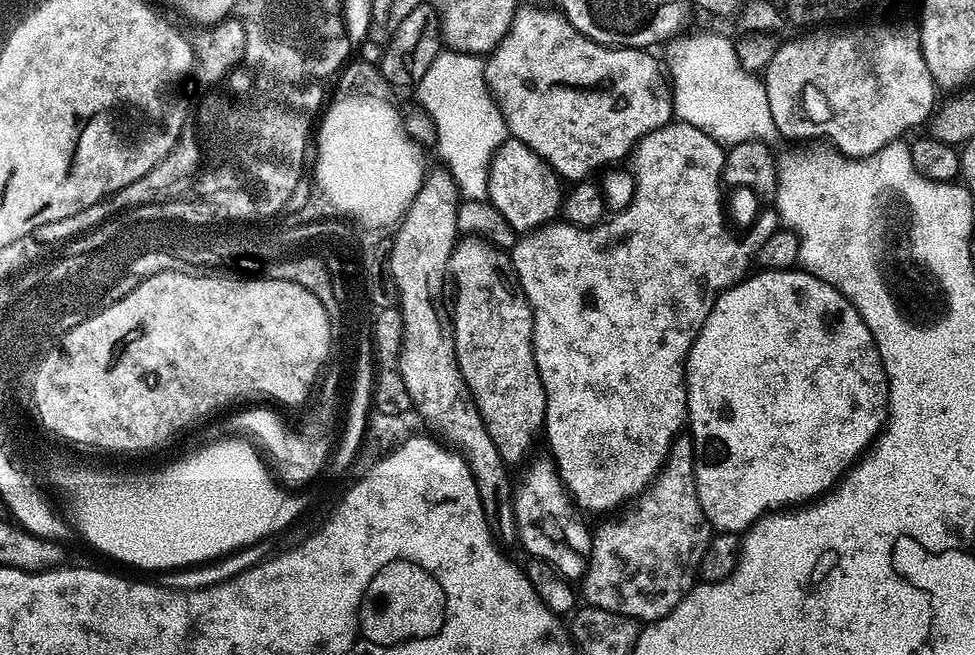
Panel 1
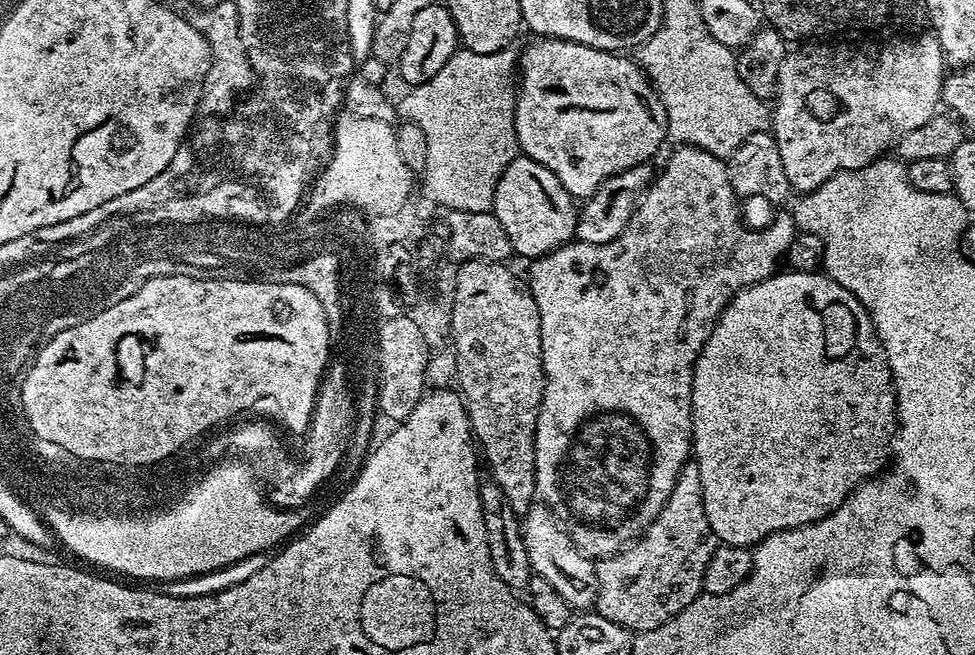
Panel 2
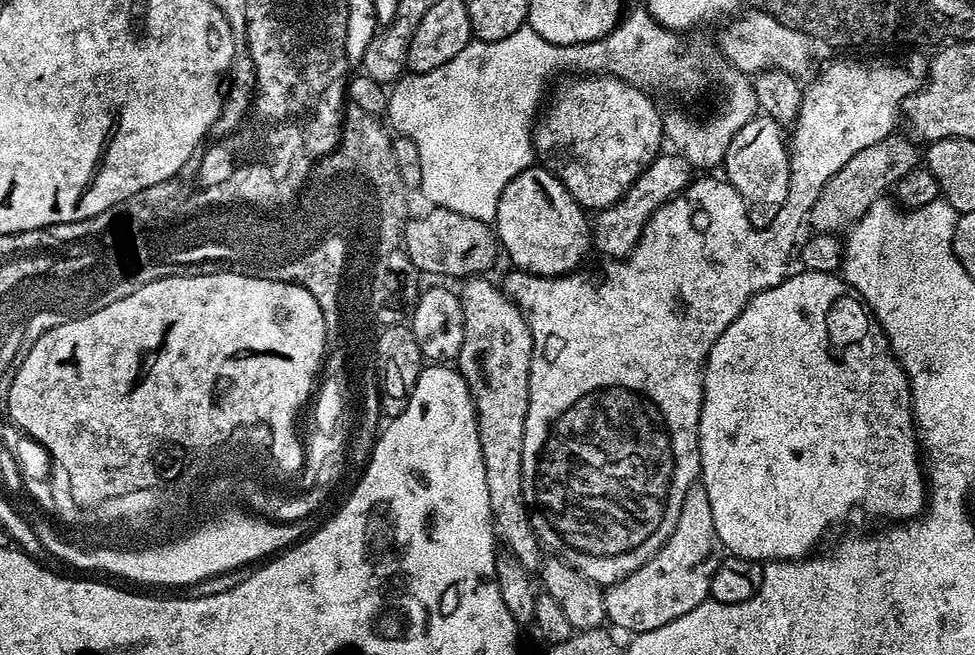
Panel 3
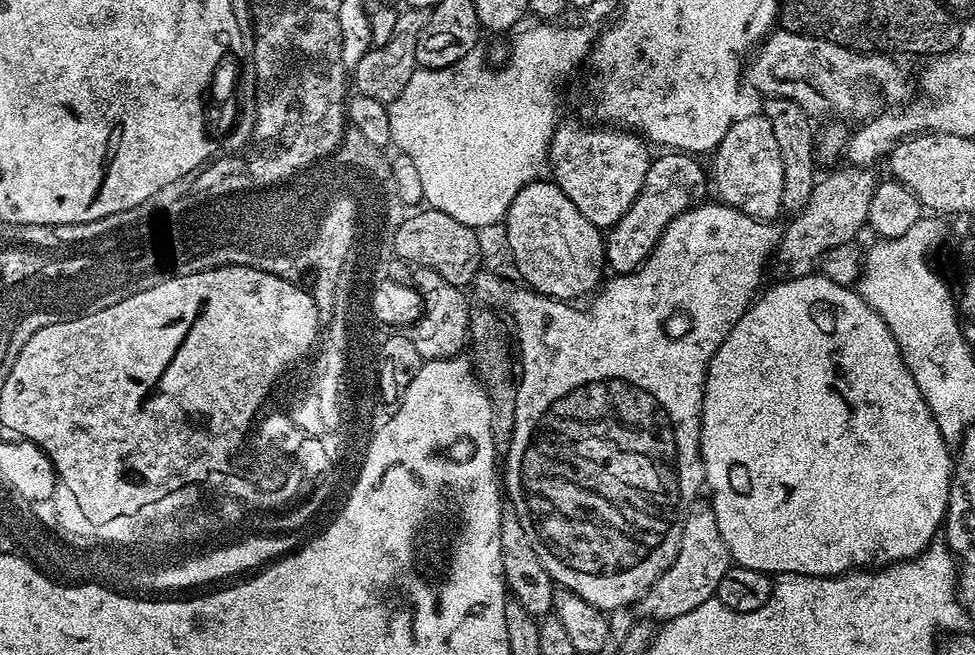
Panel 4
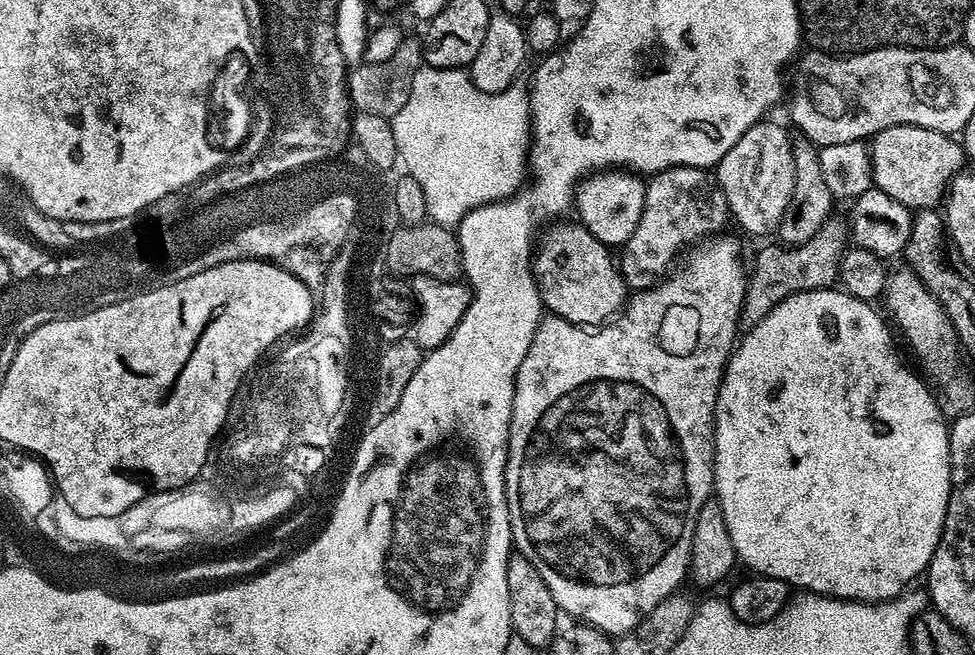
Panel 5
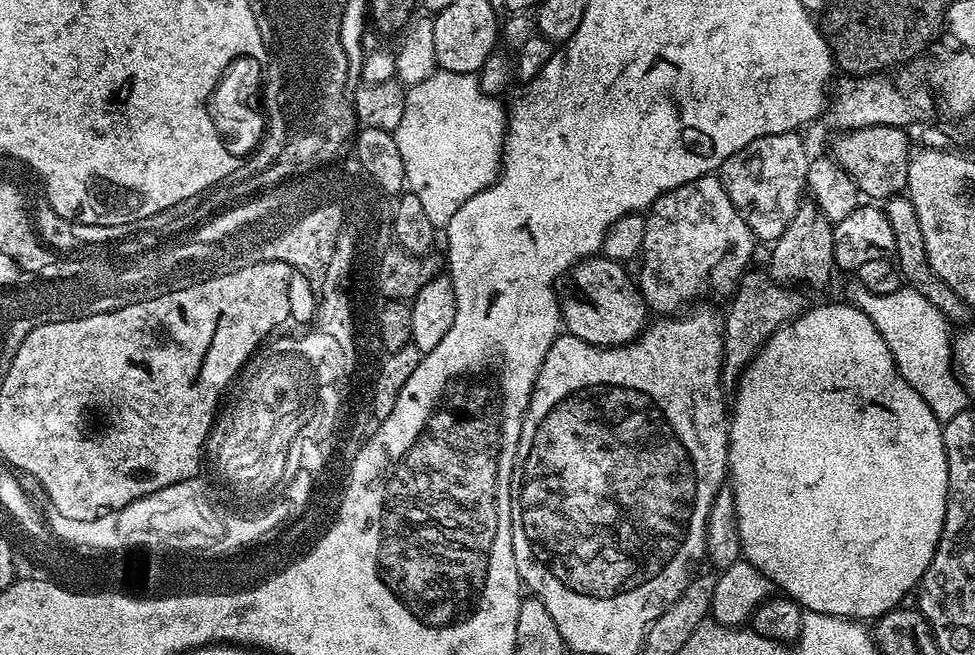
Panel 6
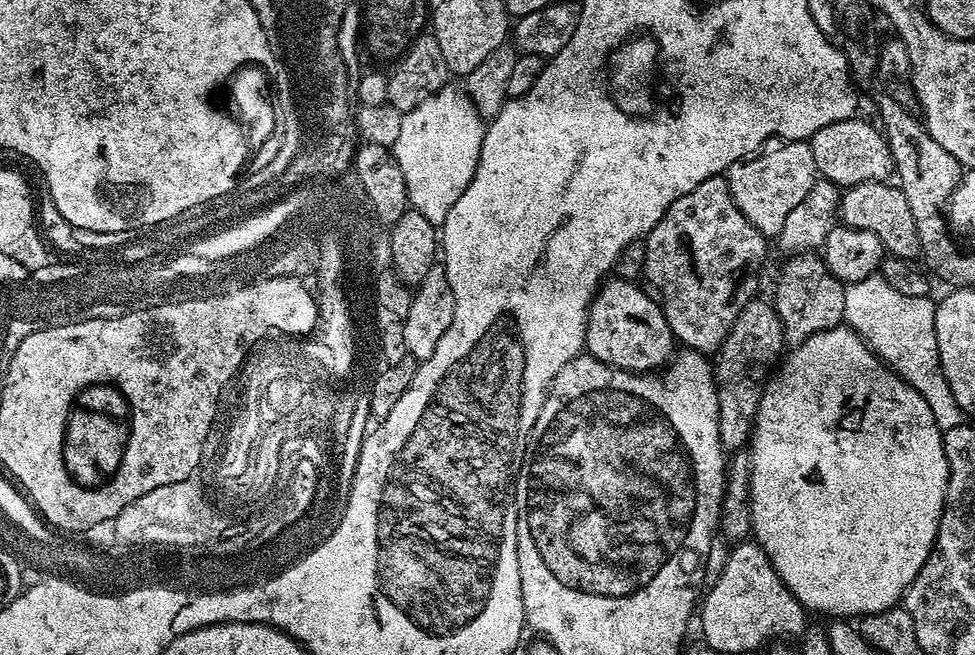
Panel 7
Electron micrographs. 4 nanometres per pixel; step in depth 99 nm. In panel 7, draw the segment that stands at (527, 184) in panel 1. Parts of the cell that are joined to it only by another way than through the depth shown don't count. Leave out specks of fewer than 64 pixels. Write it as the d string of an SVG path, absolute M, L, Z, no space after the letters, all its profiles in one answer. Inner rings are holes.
M612 279L601 283L588 308L588 329L584 335L587 355L627 372L652 374L663 369L674 356L674 337L664 317L664 309L631 279Z

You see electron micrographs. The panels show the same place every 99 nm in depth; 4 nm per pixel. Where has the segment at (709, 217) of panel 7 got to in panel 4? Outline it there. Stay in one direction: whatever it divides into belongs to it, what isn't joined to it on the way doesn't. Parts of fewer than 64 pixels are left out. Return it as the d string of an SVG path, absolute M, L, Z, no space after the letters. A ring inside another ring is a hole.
M675 150L665 151L664 156L657 155L653 159L650 170L646 174L646 182L636 201L632 204L630 210L626 212L613 228L607 229L604 242L604 259L607 267L613 273L623 274L625 272L634 272L645 260L651 256L652 251L656 249L656 244L662 238L666 229L674 223L684 213L691 211L692 208L699 207L705 203L704 196L710 192L710 176L704 173L704 168L699 164L695 155L687 152L677 152Z

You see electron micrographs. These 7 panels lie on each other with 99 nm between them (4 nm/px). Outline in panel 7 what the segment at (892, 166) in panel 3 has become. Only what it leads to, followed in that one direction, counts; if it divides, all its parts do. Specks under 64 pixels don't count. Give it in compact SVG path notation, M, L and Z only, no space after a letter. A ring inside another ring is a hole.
M759 298L749 300L738 318L734 318L734 326L720 343L714 360L718 394L718 438L725 453L741 451L749 443L761 391L774 371L773 365L785 352L784 327L776 313L775 303L768 301L767 304Z

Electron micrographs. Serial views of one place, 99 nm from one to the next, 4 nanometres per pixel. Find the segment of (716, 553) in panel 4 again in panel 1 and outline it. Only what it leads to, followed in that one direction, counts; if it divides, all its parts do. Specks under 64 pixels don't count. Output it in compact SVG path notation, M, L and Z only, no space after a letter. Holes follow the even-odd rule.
M681 434L673 440L664 465L631 504L632 508L626 509L620 520L608 520L594 528L592 550L587 555L588 569L582 577L582 600L585 605L631 616L637 622L651 622L670 614L670 610L674 610L674 606L678 606L697 583L702 554L714 535L714 529L702 510L702 502L698 502L696 451L691 435Z

